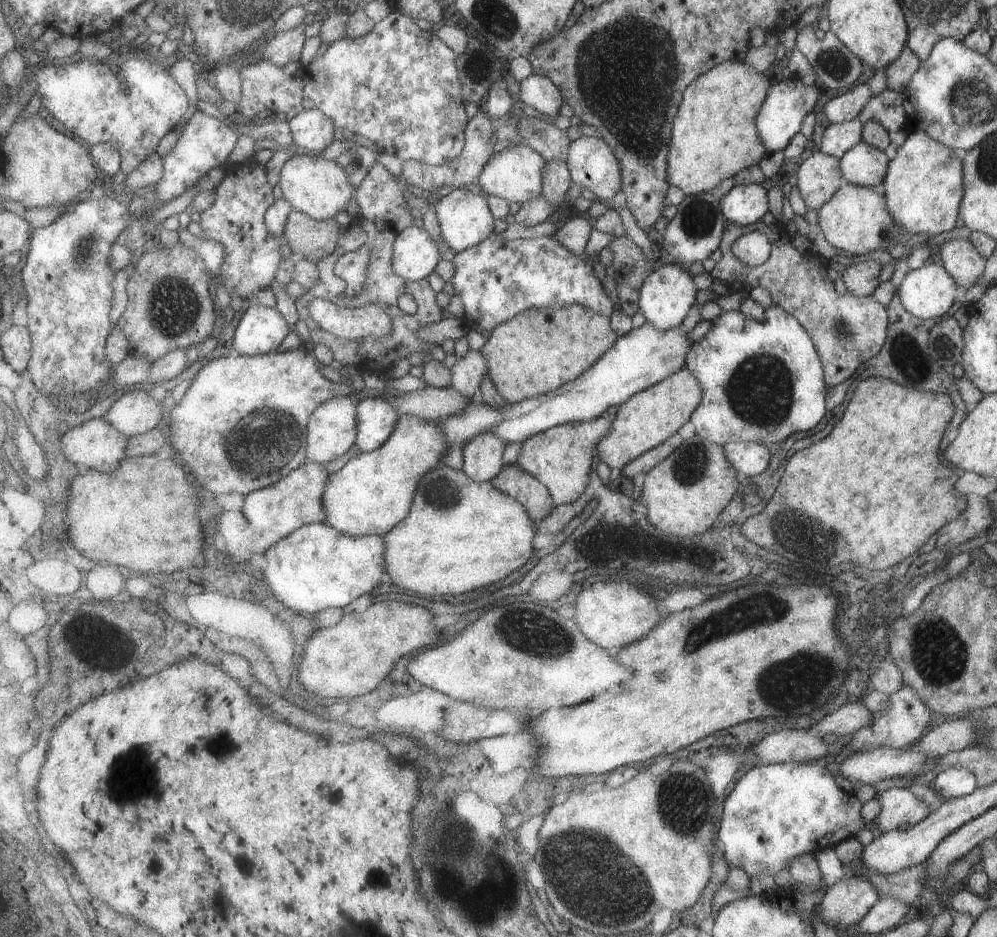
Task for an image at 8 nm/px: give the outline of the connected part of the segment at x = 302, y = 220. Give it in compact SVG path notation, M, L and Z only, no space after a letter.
M294 208L286 224L284 241L289 244L296 257L301 255L308 260L319 262L336 252L341 237L339 222L334 219L317 220Z

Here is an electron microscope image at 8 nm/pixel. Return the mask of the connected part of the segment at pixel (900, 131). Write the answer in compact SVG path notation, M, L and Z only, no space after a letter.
M886 87L877 95L873 95L856 117L862 124L867 121L878 122L891 137L895 134L904 136L906 114L902 107L903 101L902 92Z

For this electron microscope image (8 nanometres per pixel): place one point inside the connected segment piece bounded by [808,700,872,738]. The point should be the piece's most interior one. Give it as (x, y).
(851, 716)

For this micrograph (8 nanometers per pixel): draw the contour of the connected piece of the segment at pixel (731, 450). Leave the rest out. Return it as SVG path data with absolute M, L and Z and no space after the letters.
M728 442L723 446L725 458L737 472L752 477L767 468L769 450L758 442Z

